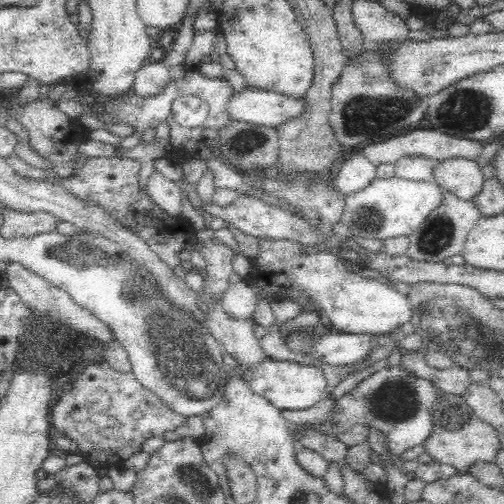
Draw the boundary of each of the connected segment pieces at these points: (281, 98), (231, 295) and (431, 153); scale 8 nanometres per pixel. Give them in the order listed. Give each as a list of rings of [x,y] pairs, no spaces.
[[[249,87],[242,92],[234,92],[232,98],[224,106],[224,114],[228,115],[228,119],[275,129],[278,124],[284,124],[286,120],[292,120],[293,117],[300,116],[302,112],[304,112],[304,101],[301,98],[264,91],[255,87]]]
[[[242,278],[237,283],[229,284],[228,290],[220,300],[224,312],[232,318],[248,318],[254,314],[257,304],[256,292],[251,287],[248,278]]]
[[[412,130],[404,136],[389,137],[385,141],[367,142],[359,150],[374,166],[378,163],[394,164],[404,156],[426,156],[437,162],[448,160],[450,158],[466,158],[475,160],[480,156],[485,142],[477,140],[468,140],[468,138],[452,138],[446,134],[440,134],[436,130]]]

